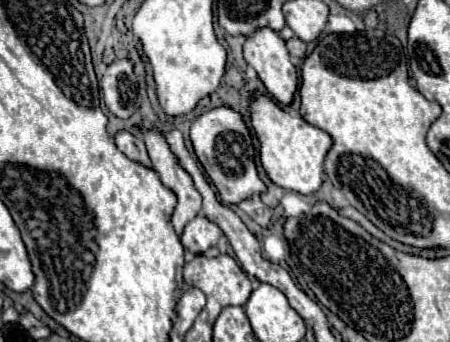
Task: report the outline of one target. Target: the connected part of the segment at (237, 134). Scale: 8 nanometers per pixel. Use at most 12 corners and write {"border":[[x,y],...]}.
{"border":[[231,108],[191,124],[221,202],[265,192],[251,134]]}

